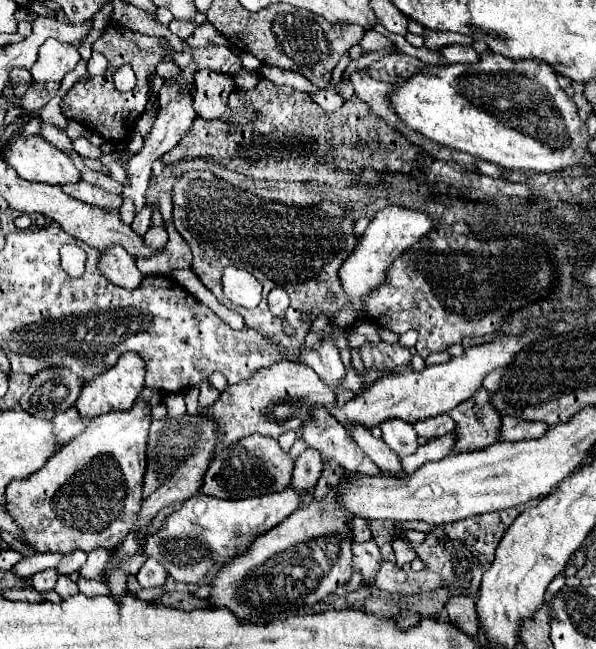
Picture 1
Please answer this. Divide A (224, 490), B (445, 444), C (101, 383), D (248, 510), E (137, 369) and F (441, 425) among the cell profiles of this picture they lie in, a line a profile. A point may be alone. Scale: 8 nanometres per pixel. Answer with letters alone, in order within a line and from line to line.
A
B
C E
D
F

